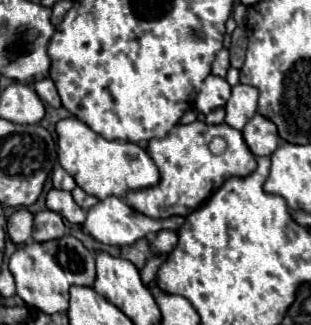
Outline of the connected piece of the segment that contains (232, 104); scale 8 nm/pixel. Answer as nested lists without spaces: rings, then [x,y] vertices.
[[[235,85],[233,93],[225,105],[225,123],[233,129],[243,129],[245,123],[257,113],[259,91],[249,85]]]

